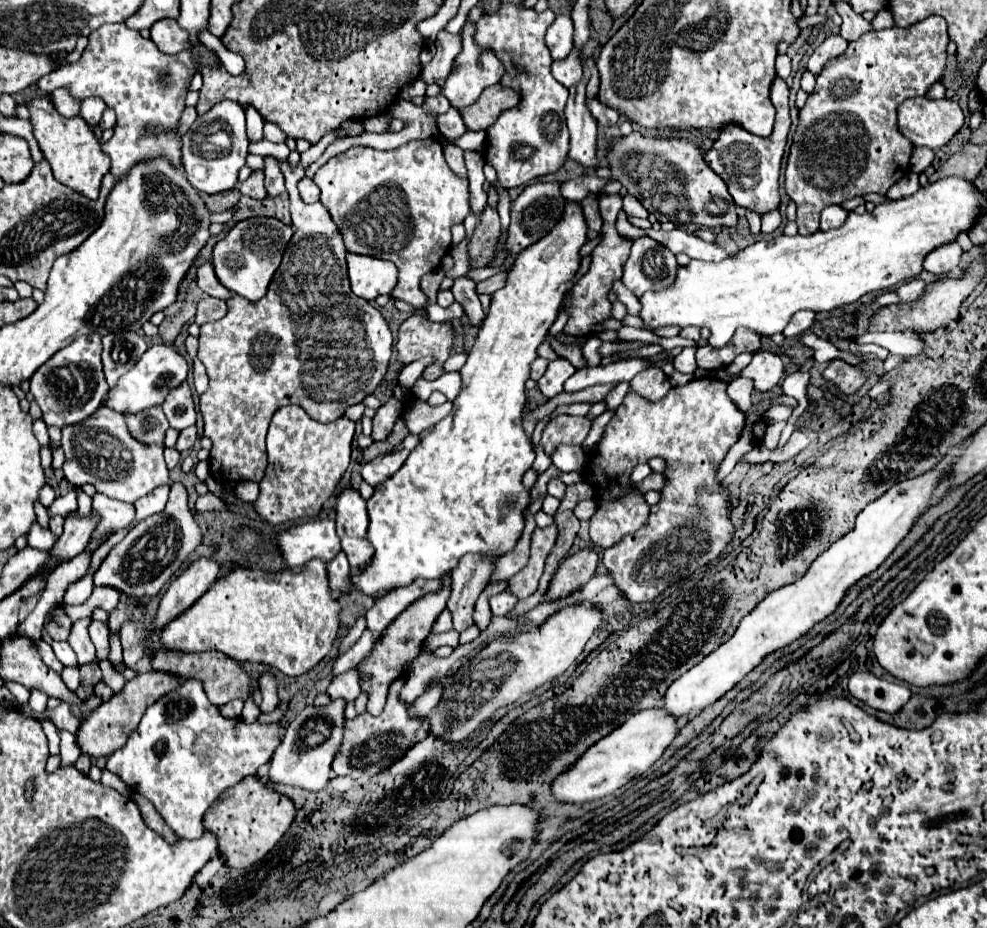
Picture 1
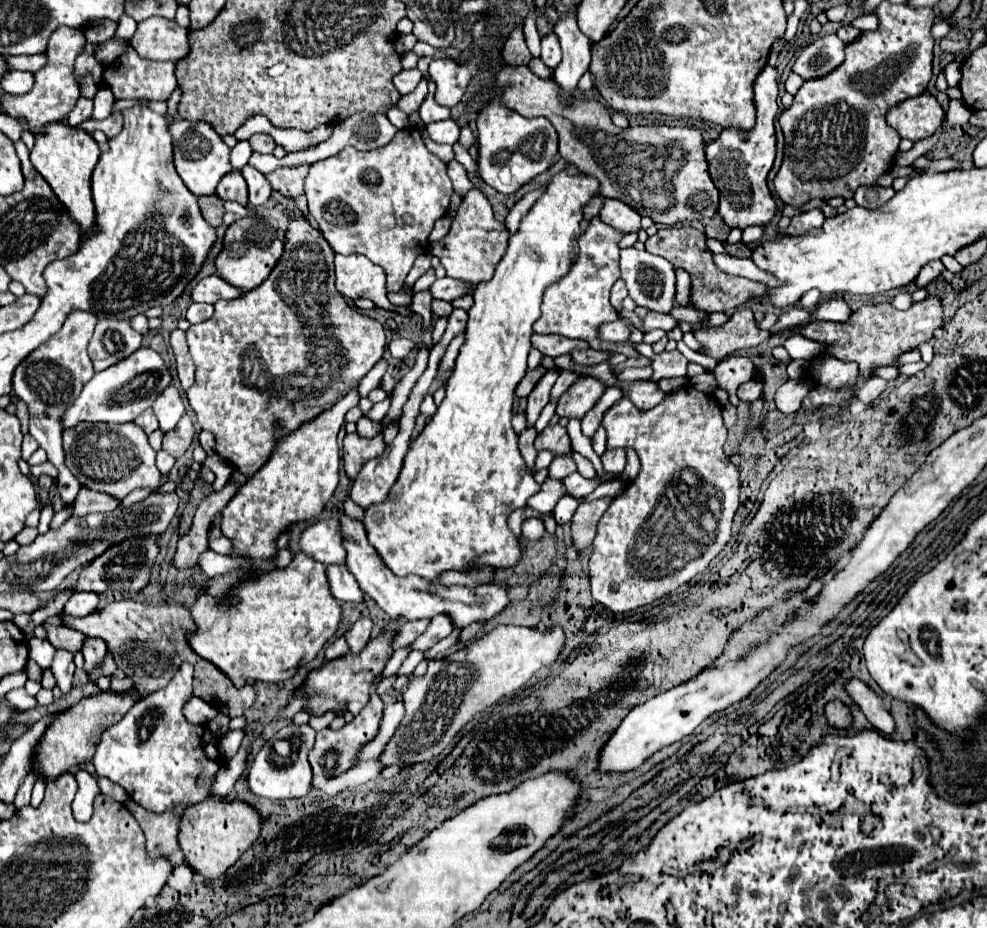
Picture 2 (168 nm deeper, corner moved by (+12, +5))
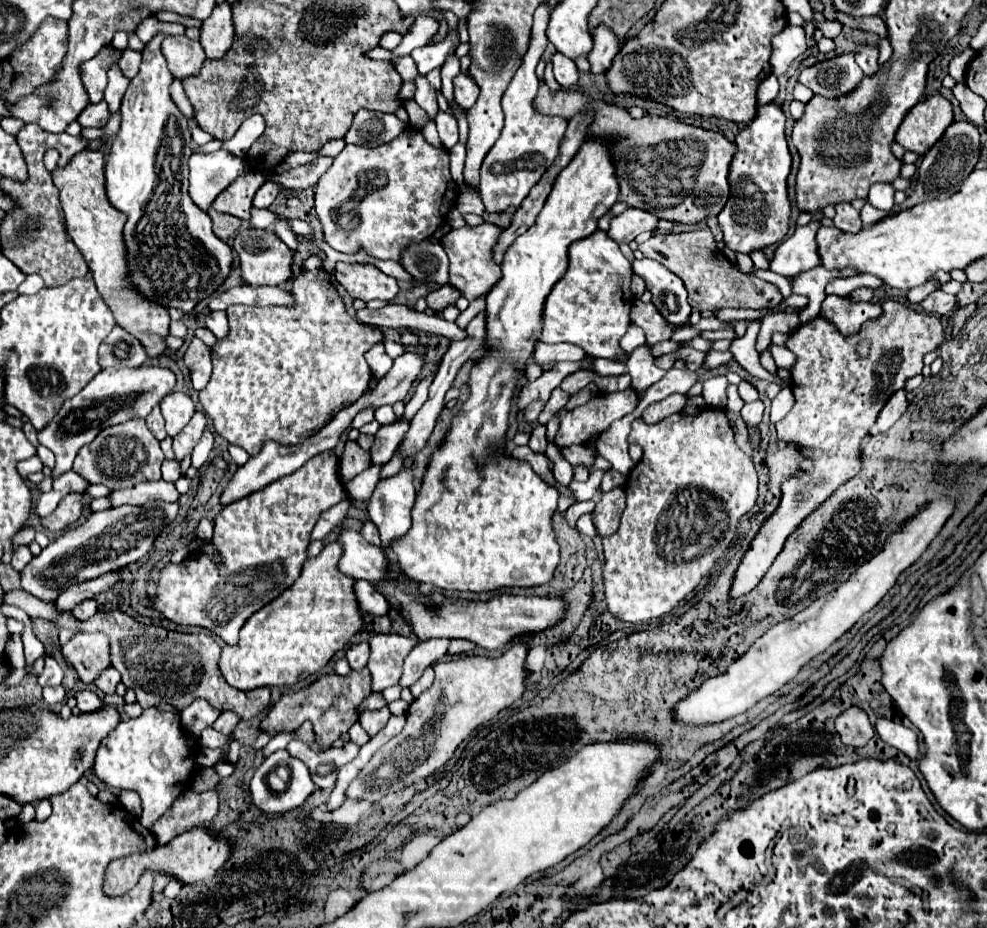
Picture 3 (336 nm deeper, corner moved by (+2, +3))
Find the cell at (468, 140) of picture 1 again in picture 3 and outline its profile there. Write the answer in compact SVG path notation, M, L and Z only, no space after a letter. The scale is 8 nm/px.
M439 111L433 121L435 121L435 125L437 125L437 131L439 131L439 137L441 137L443 147L445 147L445 149L451 149L451 147L457 143L457 139L459 139L459 131L457 131L457 121L455 121L455 117L453 117L451 113Z

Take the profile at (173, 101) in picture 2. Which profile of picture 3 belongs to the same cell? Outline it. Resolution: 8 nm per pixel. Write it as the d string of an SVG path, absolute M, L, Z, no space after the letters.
M188 119L188 125L191 129L192 139L196 144L204 145L214 139L210 134L202 130L195 120Z

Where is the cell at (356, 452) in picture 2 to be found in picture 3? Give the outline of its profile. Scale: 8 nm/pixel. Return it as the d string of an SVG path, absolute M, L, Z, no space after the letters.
M347 441L343 455L339 457L339 477L341 481L351 481L361 471L371 467L369 451L363 451L355 441Z

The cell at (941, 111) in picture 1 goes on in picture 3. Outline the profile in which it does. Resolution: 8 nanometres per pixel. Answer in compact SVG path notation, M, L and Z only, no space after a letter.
M941 95L921 99L903 119L895 141L917 155L925 155L953 123L951 103Z

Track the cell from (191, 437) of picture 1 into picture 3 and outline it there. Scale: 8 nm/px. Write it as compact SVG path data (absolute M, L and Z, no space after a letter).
M197 411L193 415L193 419L187 423L187 427L179 435L173 437L173 451L175 451L177 461L181 461L185 455L189 455L193 451L193 447L201 439L201 433L205 427L207 427L207 415Z

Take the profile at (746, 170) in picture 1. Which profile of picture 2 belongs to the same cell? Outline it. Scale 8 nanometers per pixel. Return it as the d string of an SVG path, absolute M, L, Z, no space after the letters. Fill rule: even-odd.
M767 65L753 86L755 93L756 124L751 131L723 129L721 135L705 147L709 175L721 193L719 215L729 227L745 229L749 225L767 225L775 215L775 201L767 189L767 173L773 167L776 155L776 134L773 121L778 113L779 94L775 67ZM723 183L723 185L721 185Z

